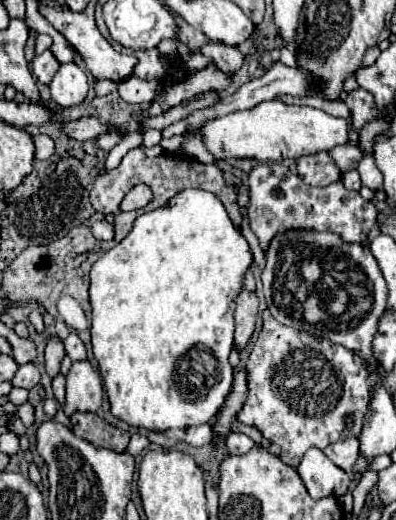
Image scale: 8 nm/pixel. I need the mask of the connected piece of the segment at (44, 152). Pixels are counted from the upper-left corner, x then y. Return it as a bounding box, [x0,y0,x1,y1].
[33,134,53,160]

